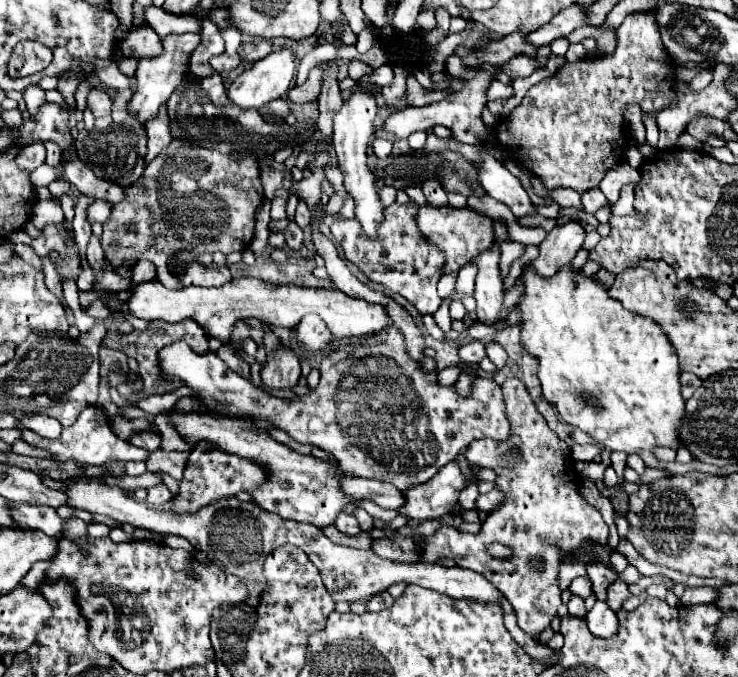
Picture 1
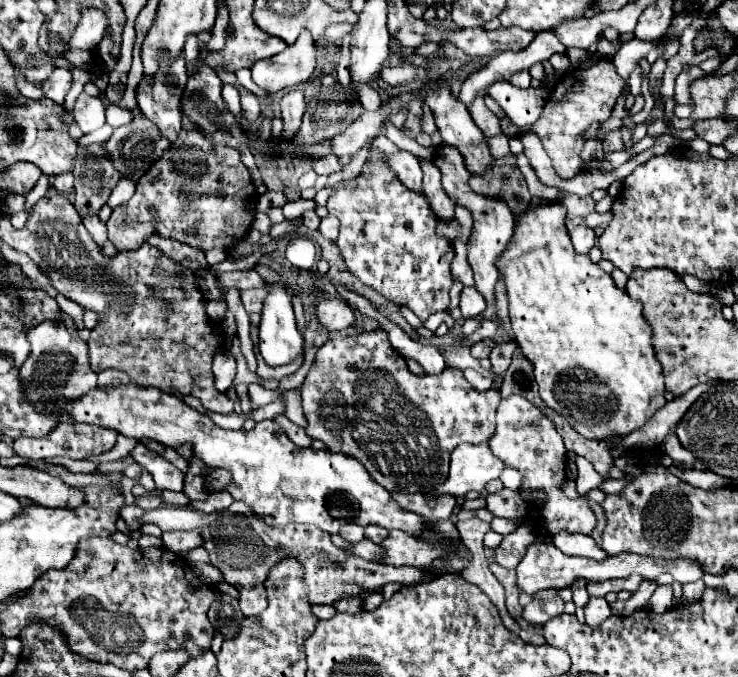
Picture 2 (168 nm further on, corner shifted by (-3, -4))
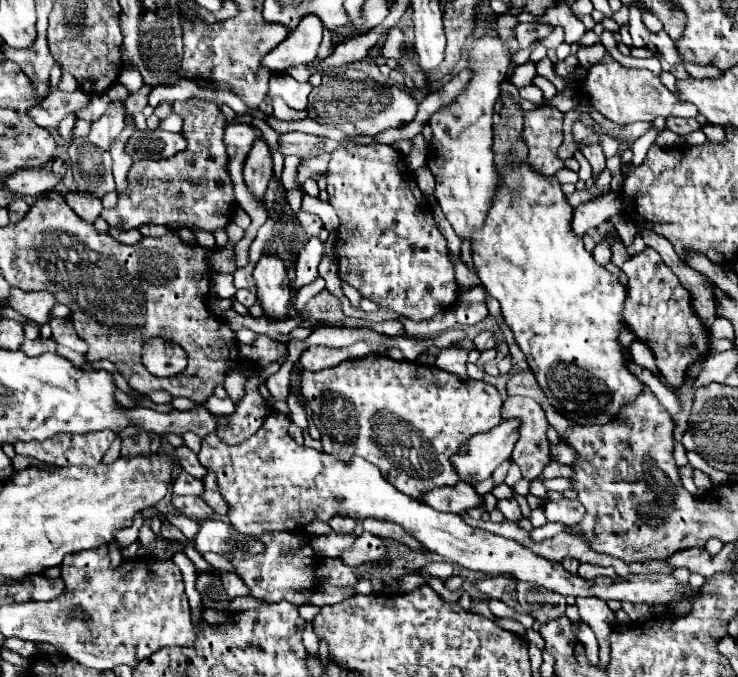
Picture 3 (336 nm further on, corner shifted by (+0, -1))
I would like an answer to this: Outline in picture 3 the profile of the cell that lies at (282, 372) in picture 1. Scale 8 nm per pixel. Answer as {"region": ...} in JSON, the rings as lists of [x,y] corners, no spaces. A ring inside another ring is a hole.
{"region":[[[262,255],[254,269],[254,281],[264,317],[270,321],[280,321],[280,317],[286,317],[290,305],[290,289],[284,261],[274,255]]]}

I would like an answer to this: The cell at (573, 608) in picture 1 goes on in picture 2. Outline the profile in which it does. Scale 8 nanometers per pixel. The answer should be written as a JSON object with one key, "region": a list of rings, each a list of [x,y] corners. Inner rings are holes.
{"region":[[[579,578],[573,582],[571,586],[571,592],[573,592],[573,602],[577,608],[583,608],[587,604],[587,590],[585,590],[585,580]]]}

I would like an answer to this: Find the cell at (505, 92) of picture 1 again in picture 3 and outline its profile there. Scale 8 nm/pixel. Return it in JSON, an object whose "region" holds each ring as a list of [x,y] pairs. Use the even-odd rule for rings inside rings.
{"region":[[[526,85],[526,87],[522,87],[520,89],[520,97],[522,99],[528,99],[528,101],[532,101],[532,103],[542,103],[544,101],[544,95],[542,95],[542,91],[536,87],[536,85]]]}

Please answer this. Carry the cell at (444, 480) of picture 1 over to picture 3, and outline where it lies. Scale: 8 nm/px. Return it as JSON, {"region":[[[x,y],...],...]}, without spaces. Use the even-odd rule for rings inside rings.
{"region":[[[504,421],[492,431],[470,437],[466,441],[466,449],[460,449],[452,457],[452,465],[458,477],[470,485],[486,481],[500,463],[510,459],[518,439],[516,429],[518,421]]]}

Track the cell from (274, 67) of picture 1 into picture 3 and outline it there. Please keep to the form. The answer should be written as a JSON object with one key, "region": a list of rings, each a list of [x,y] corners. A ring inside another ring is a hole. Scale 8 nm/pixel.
{"region":[[[304,17],[276,49],[262,57],[262,67],[270,69],[272,73],[280,73],[298,65],[314,65],[314,59],[318,57],[318,47],[322,43],[322,27],[324,25],[318,17]]]}

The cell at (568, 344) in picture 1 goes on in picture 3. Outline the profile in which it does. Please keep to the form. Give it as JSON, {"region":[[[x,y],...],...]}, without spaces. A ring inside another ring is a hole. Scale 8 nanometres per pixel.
{"region":[[[514,165],[506,177],[500,175],[494,205],[484,227],[474,235],[472,255],[482,285],[502,307],[502,317],[542,387],[548,403],[572,425],[606,425],[626,403],[634,401],[644,383],[628,369],[628,357],[618,337],[624,329],[624,305],[628,289],[584,249],[582,239],[570,231],[572,207],[560,183],[540,177],[528,165]]]}

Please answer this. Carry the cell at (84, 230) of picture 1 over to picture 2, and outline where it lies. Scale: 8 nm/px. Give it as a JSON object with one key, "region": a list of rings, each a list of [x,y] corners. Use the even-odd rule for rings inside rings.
{"region":[[[89,144],[79,146],[73,176],[75,176],[75,208],[83,216],[97,214],[103,204],[107,204],[107,198],[119,182],[121,174],[115,170],[115,166],[105,160],[109,158],[103,144]]]}

